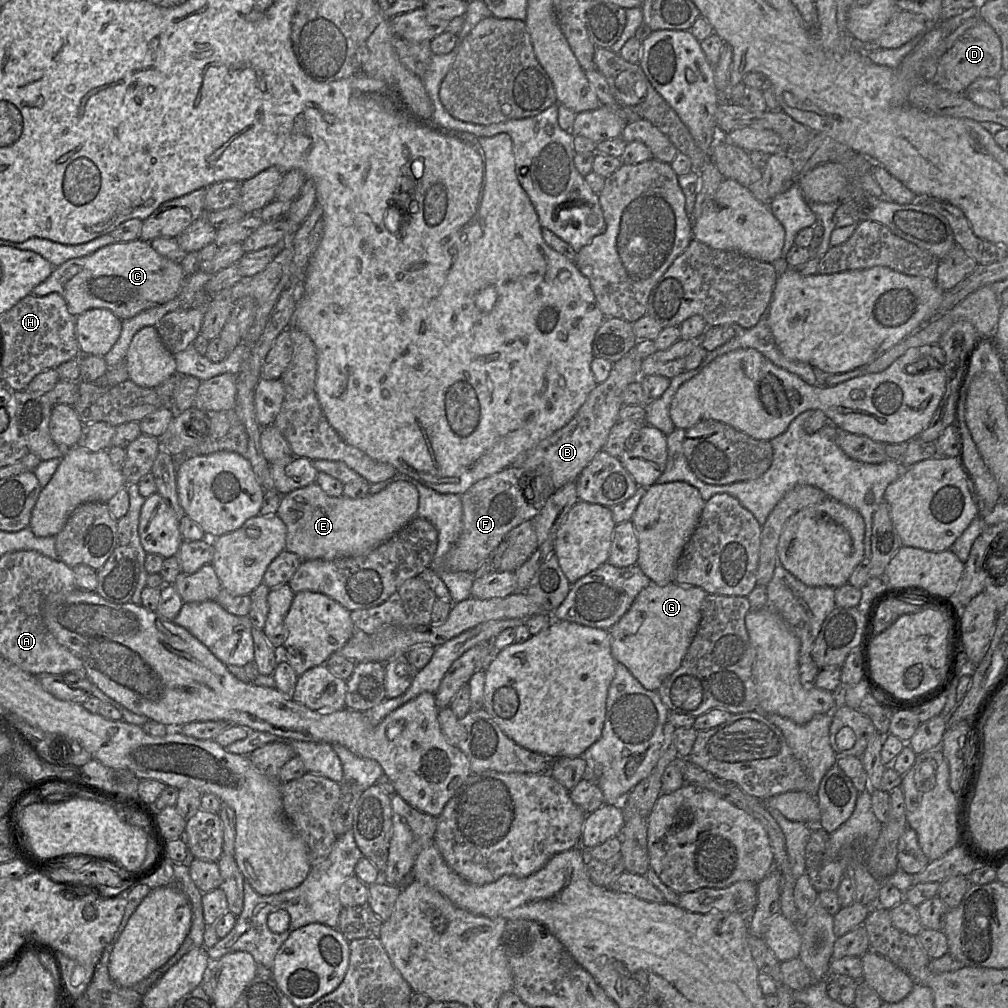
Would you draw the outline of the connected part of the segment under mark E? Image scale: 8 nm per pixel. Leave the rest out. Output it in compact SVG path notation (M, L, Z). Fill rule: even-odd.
M402 480L361 499L344 495L331 497L313 483L282 495L276 515L287 528L286 551L296 554L302 561L336 560L364 556L377 549L417 517L418 507L417 488Z

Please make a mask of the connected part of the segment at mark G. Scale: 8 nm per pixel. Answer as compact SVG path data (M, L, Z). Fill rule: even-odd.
M653 582L642 589L629 610L608 629L613 658L625 665L647 690L656 691L676 671L690 646L701 620L701 607L707 593L700 587L683 587L677 583L659 586Z

